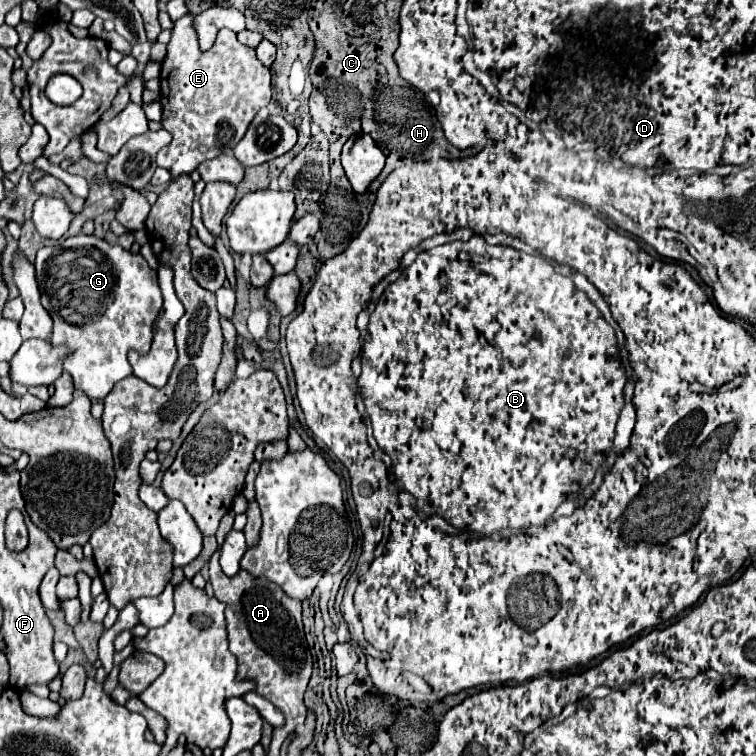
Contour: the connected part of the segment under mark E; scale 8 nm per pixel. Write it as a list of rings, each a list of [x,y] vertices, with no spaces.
[[[188,11],[184,19],[178,19],[172,29],[172,39],[168,43],[168,55],[162,63],[160,71],[160,103],[162,103],[162,127],[172,133],[172,143],[158,151],[156,163],[160,167],[170,169],[172,177],[182,173],[192,173],[198,163],[212,159],[222,153],[232,153],[232,149],[244,137],[250,121],[258,113],[258,109],[268,107],[272,97],[270,85],[272,73],[262,61],[256,57],[256,49],[242,45],[236,34],[229,29],[218,32],[215,43],[208,51],[200,51],[198,37],[194,31],[194,15]]]

